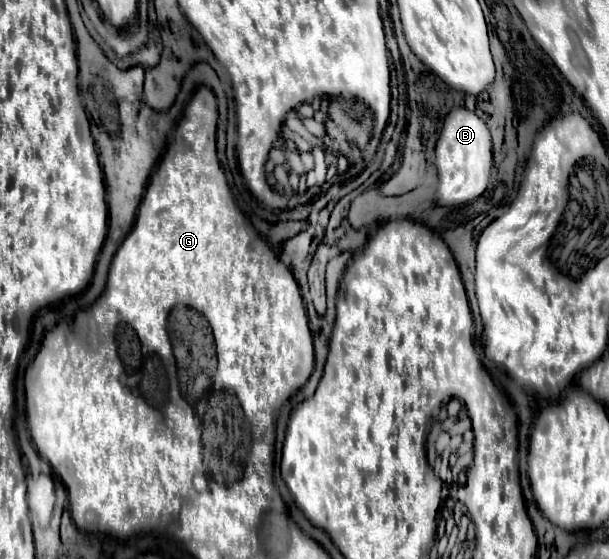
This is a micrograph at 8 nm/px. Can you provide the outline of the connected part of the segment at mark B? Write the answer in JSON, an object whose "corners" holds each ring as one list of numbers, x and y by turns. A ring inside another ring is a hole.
{"corners":[[463,107,451,109,451,113,445,117,435,147,435,163,439,171,435,203,439,207,455,207,481,197,489,187,489,175,493,167,493,145,487,125,475,113]]}

